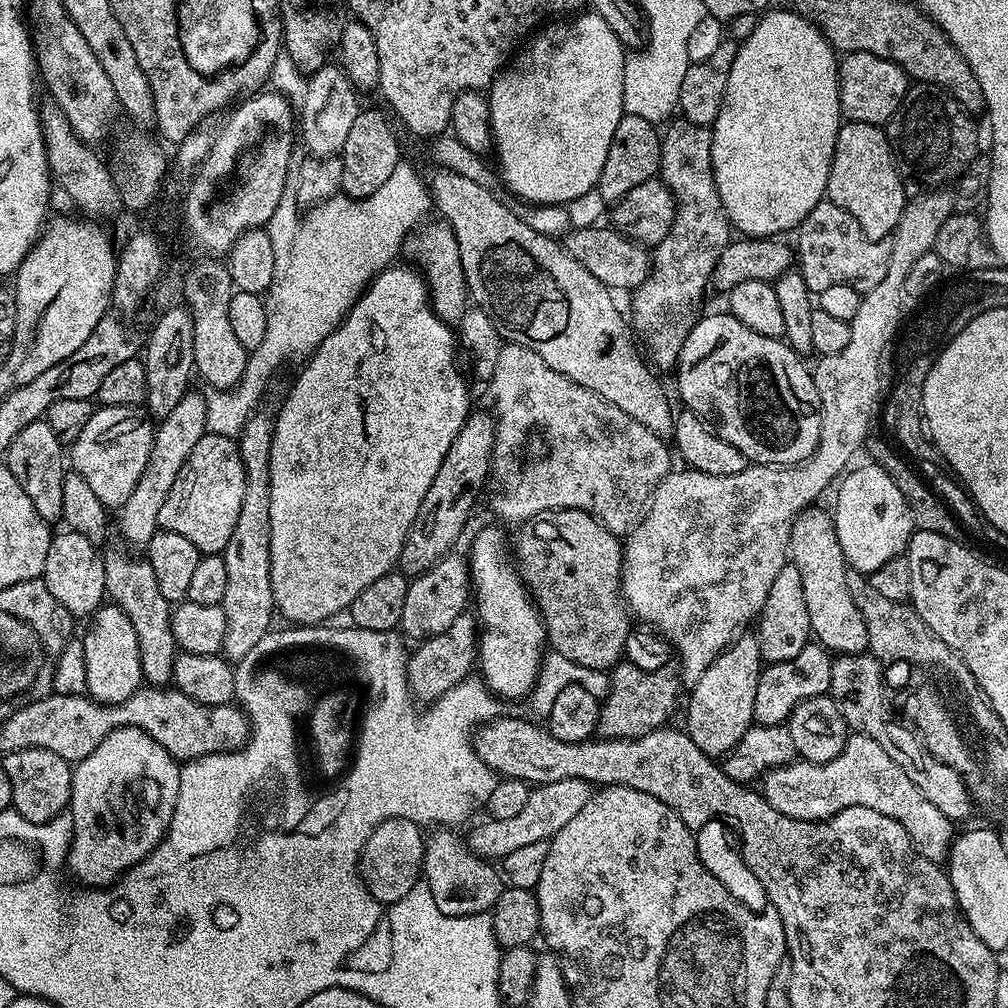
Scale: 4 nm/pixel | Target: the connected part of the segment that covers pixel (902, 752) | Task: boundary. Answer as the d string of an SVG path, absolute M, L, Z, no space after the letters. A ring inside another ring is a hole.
M862 651L837 655L830 670L830 686L830 695L839 704L840 713L853 733L874 738L874 742L878 742L878 746L882 746L882 750L886 750L886 754L890 754L890 758L906 770L910 782L914 782L914 786L918 786L918 790L922 790L922 794L926 794L930 802L934 802L934 806L938 806L938 810L942 810L953 822L960 822L971 814L974 801L958 770L940 763L907 723L899 724L892 717L892 708L884 697L884 673L871 654Z

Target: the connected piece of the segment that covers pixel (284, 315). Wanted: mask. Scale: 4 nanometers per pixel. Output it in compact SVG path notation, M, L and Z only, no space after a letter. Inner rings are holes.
M408 162L398 165L394 174L390 174L390 178L386 178L386 183L378 186L374 194L361 200L337 194L323 200L321 204L309 207L304 217L296 213L297 205L291 199L281 199L280 205L266 225L268 237L274 245L274 278L263 297L266 334L262 334L262 342L258 342L258 346L249 351L248 365L236 387L211 393L206 406L207 431L233 438L239 437L248 419L257 411L256 403L263 396L272 378L272 371L280 360L286 358L303 361L316 351L317 346L345 320L354 302L368 287L369 281L381 269L395 261L392 259L398 256L397 249L403 245L404 237L427 217L424 215L427 214L428 208L430 212L432 207L429 185L416 173L415 166Z

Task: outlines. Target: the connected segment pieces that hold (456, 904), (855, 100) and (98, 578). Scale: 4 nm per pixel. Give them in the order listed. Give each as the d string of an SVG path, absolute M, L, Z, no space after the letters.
M440 826L427 833L424 841L424 867L422 869L422 880L428 884L430 893L434 896L435 905L444 914L452 916L482 915L491 913L492 907L498 902L498 898L503 894L506 887L501 873L495 863L484 860L480 856L474 855L468 846L467 839L463 835L459 836L459 831L449 830Z
M845 52L839 57L840 114L845 121L866 122L877 126L887 125L898 106L908 95L910 78L894 62L878 58L878 54Z
M61 530L53 535L50 550L46 550L46 566L42 579L50 594L54 594L57 602L73 617L91 617L105 603L106 574L101 549L77 532Z

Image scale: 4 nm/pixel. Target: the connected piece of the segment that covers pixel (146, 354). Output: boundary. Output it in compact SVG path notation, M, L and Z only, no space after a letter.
M187 307L168 308L156 320L156 325L152 328L152 333L147 333L146 343L142 348L142 359L144 361L144 369L146 370L146 412L153 421L159 422L166 418L166 414L170 414L170 410L174 410L174 406L178 406L178 402L184 397L184 393L189 391L191 380L194 380L194 322L192 315L189 314Z

